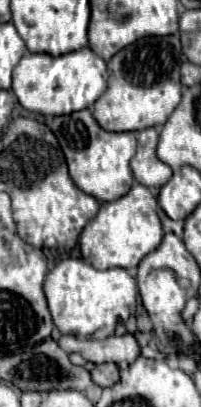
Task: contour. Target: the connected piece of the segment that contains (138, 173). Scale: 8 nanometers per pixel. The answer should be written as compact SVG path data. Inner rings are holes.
M155 127L137 131L139 147L135 157L131 159L131 169L135 181L145 187L161 187L171 177L171 167L159 161L159 157L155 155L157 139L159 139L159 131Z

